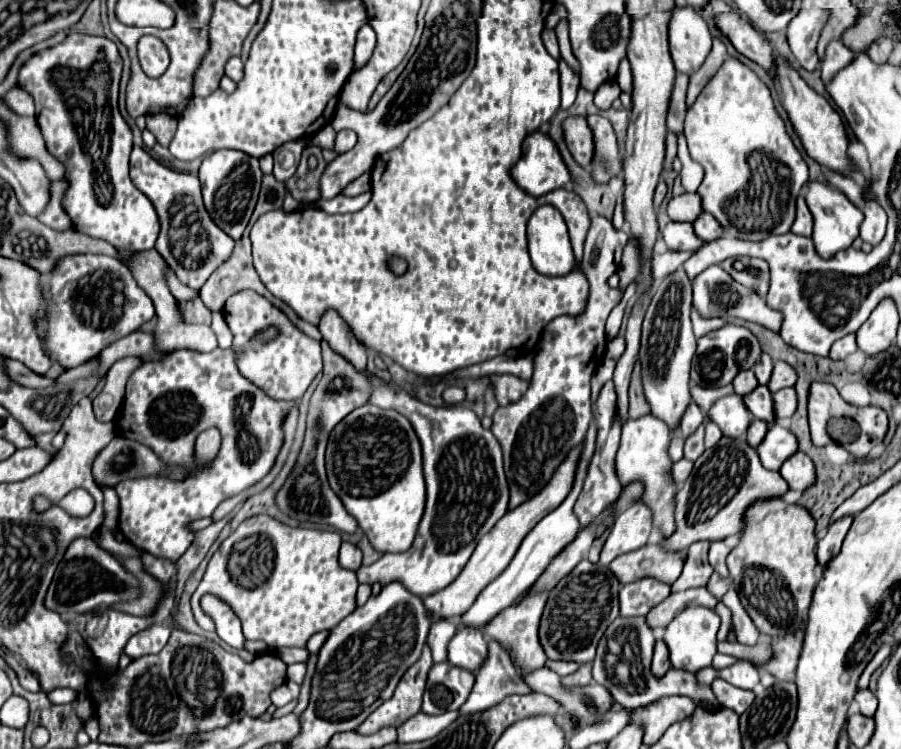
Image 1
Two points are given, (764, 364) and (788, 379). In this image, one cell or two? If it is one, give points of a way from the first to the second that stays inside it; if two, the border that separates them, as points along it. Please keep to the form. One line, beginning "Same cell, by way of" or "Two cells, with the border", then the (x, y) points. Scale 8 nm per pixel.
Two cells, with the border (766, 385), (769, 383), (769, 380), (771, 379), (774, 368), (774, 361)

